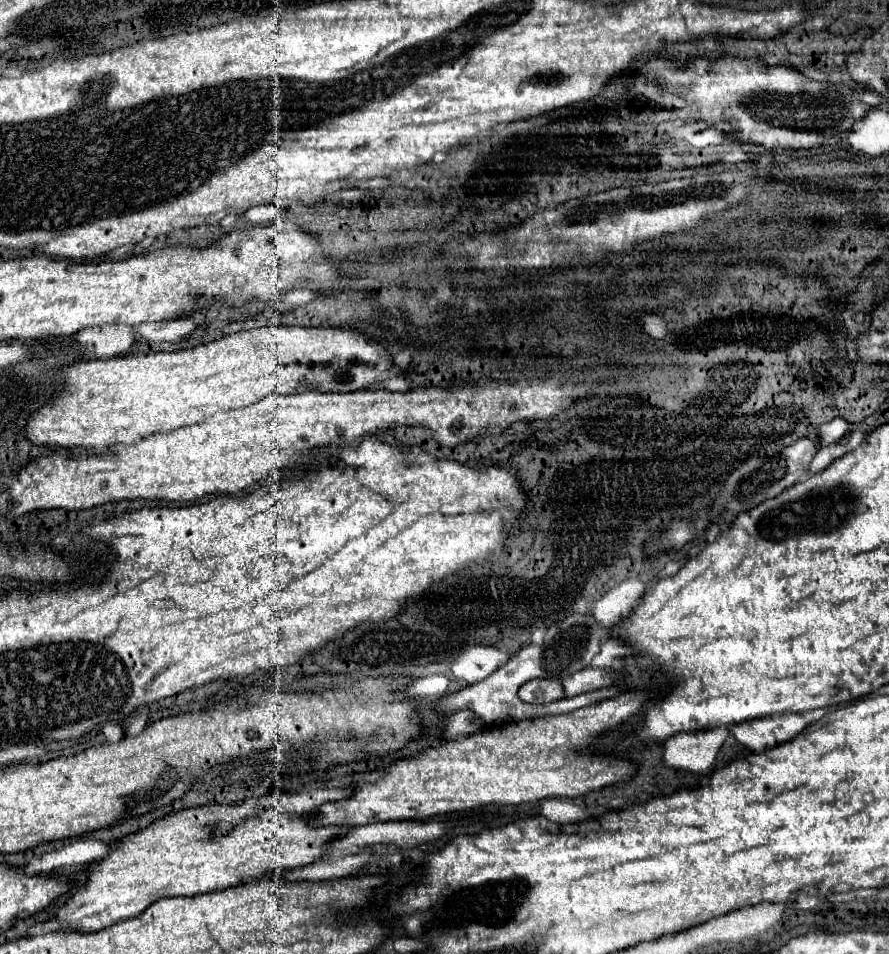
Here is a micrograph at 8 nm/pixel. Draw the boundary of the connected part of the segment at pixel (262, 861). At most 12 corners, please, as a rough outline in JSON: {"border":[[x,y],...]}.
{"border":[[348,787],[172,813],[120,839],[56,919],[98,931],[162,897],[316,863]]}

